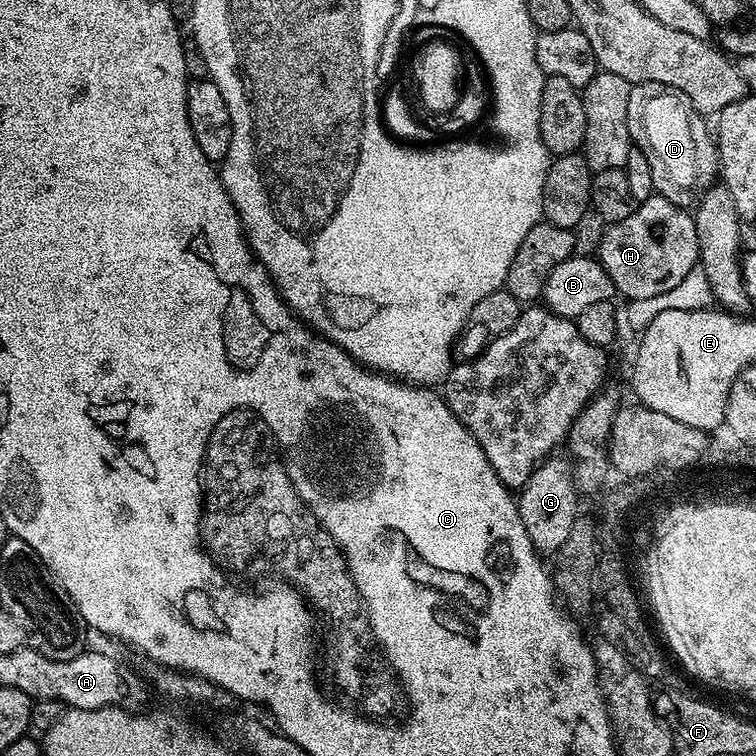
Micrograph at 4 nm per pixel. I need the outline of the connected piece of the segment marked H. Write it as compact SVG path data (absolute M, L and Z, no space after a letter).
M653 194L648 200L639 201L630 218L622 218L622 222L617 224L608 224L604 229L598 253L604 273L610 278L613 289L619 295L620 292L624 295L625 301L666 294L666 290L678 286L678 282L682 282L682 278L686 278L686 274L690 274L690 270L697 267L699 258L698 230L693 213L659 194Z

